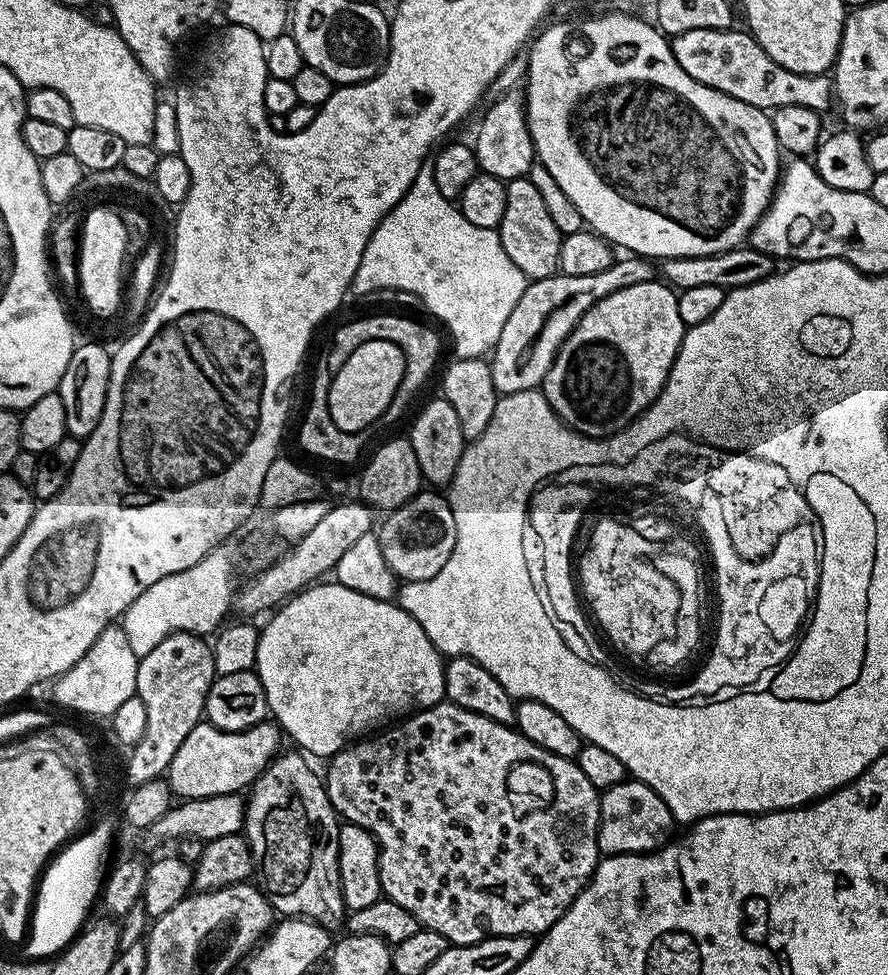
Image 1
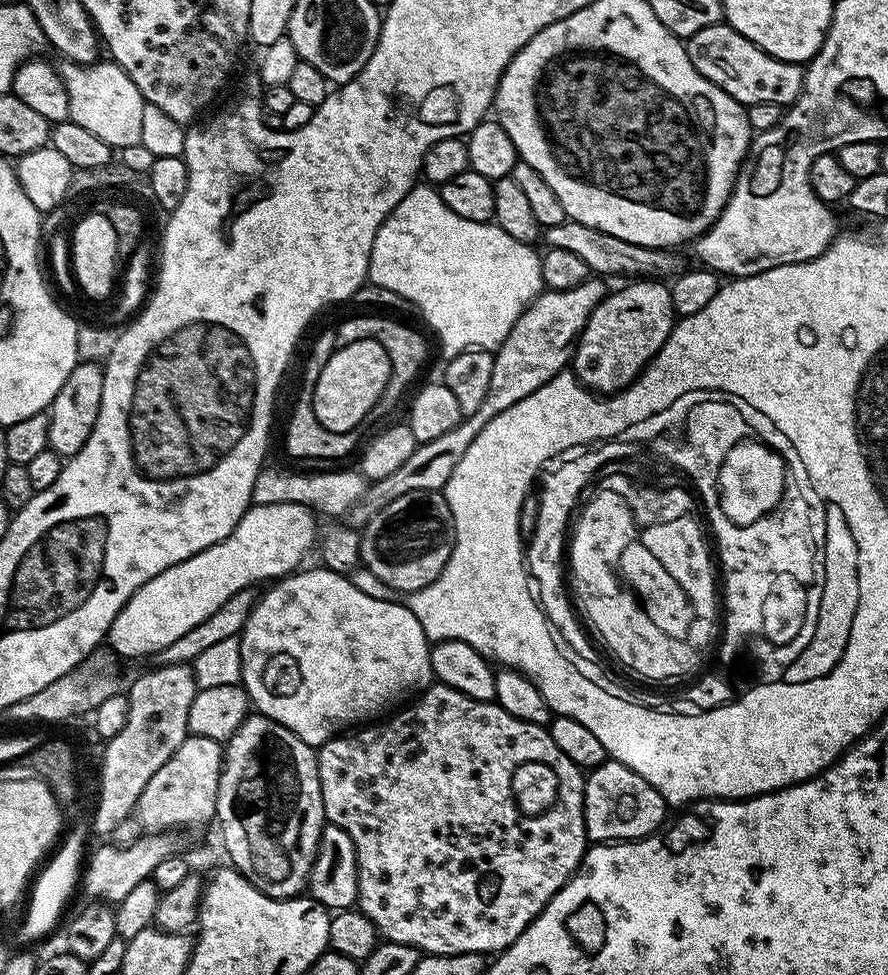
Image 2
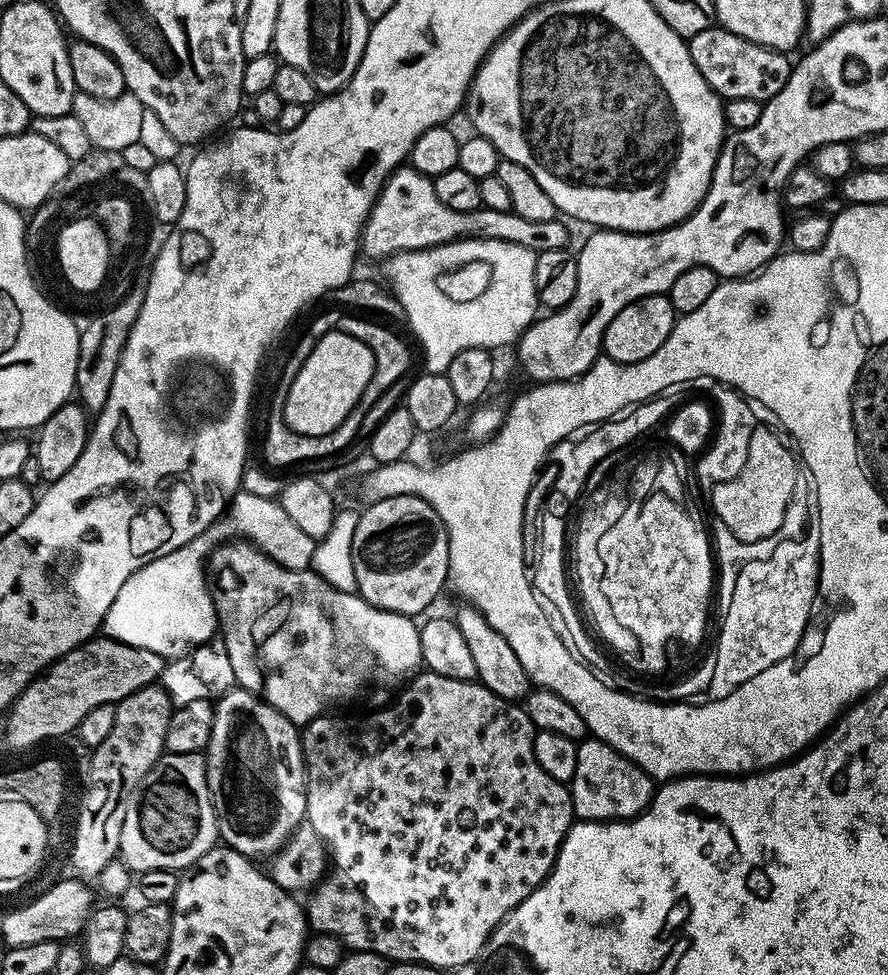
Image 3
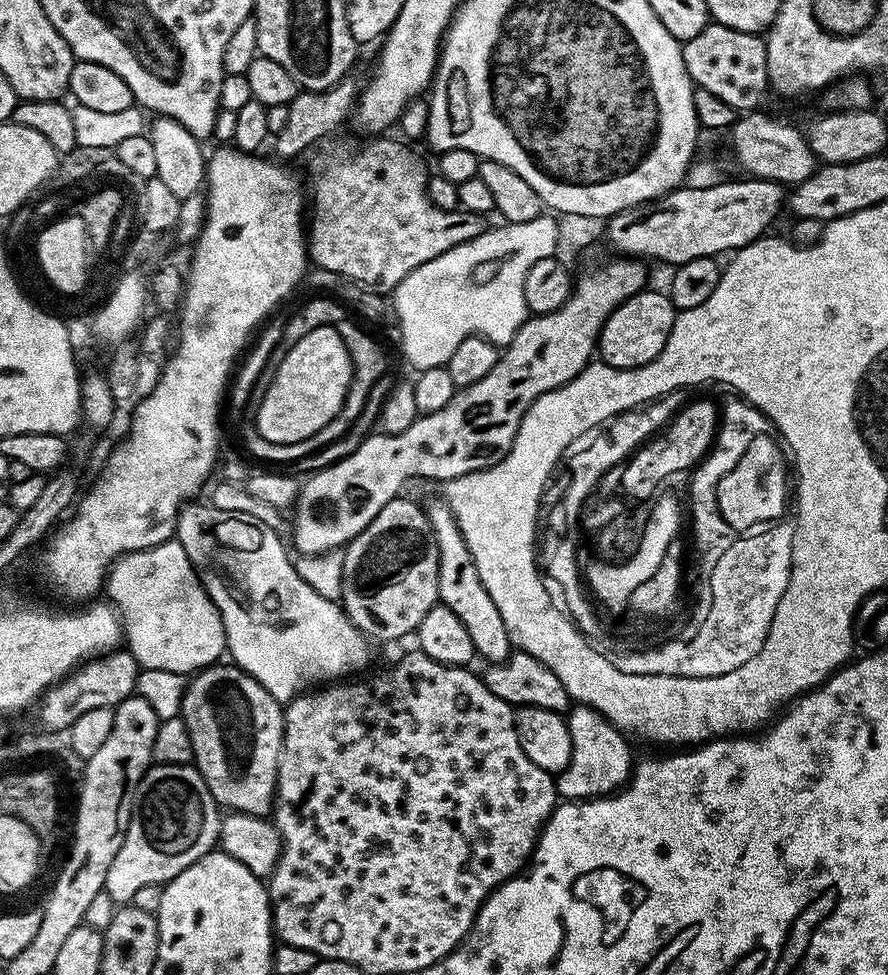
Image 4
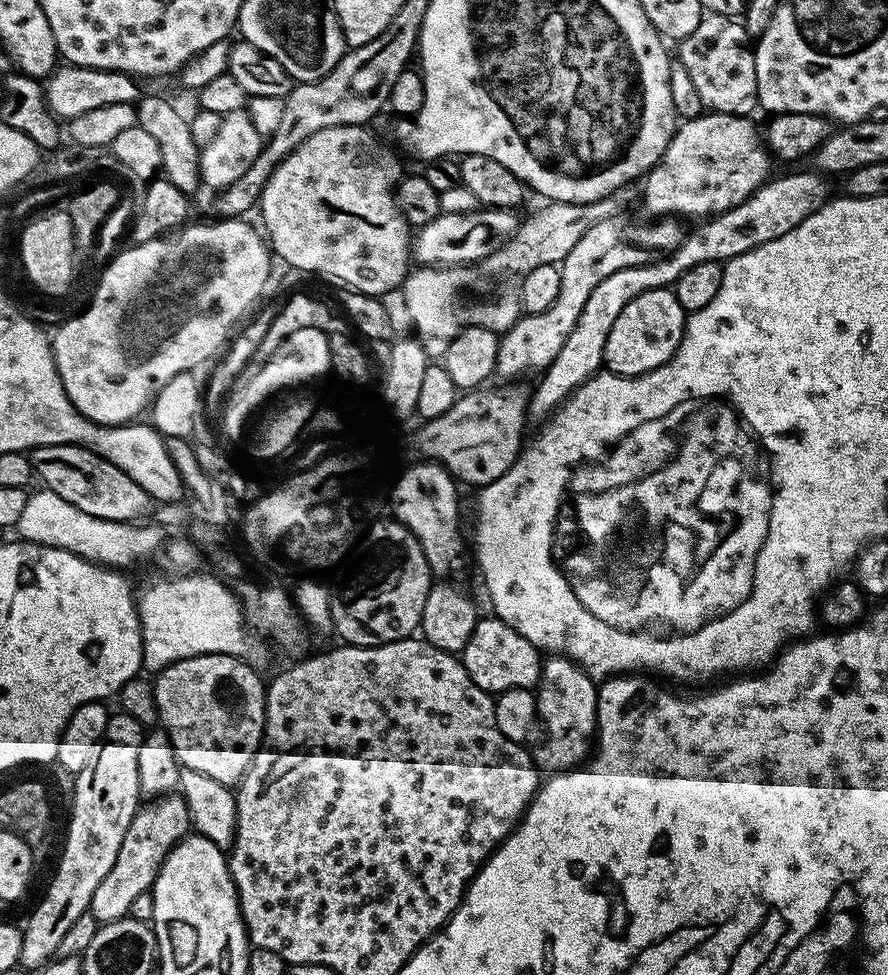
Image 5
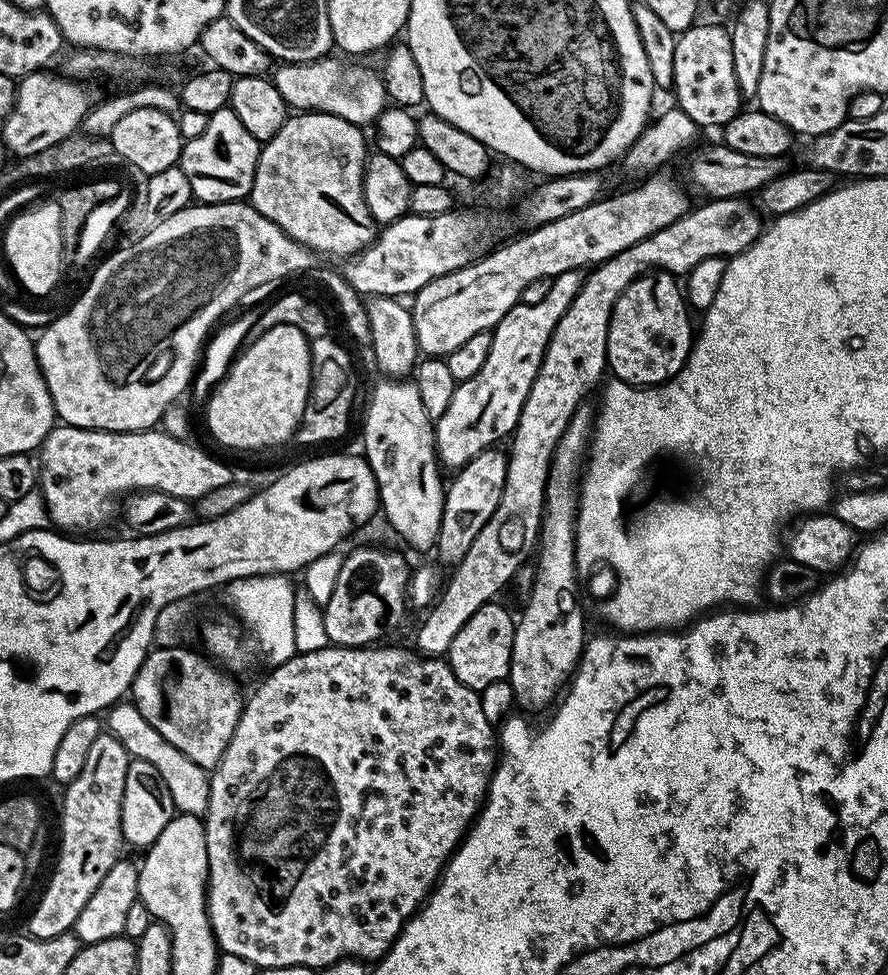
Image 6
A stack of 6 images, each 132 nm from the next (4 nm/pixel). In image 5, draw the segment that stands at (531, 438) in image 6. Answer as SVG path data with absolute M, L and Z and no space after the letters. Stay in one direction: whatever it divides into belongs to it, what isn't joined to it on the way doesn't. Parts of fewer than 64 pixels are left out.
M815 170L808 172L788 172L785 176L777 175L763 184L750 198L746 198L738 206L705 219L696 229L689 231L683 242L667 254L661 255L651 264L642 266L626 266L626 270L617 270L610 278L602 278L594 290L590 290L590 298L586 298L586 306L582 306L582 314L578 314L578 322L574 330L570 330L570 338L566 338L566 346L558 350L558 358L549 368L545 368L536 389L531 389L528 402L528 416L543 421L552 415L577 388L601 371L606 350L606 338L610 338L610 329L618 314L622 314L622 306L638 294L646 294L646 290L655 288L672 288L690 266L699 266L702 262L715 260L727 262L738 254L746 254L766 242L774 242L782 238L782 234L790 234L808 216L812 216L823 208L830 199L827 175Z

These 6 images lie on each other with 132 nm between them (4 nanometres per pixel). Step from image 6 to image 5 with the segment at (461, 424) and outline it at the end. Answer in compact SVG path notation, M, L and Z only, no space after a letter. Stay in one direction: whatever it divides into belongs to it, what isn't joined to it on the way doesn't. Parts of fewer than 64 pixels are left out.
M628 214L606 218L598 222L598 226L590 226L590 230L578 238L574 250L570 250L558 265L562 274L562 290L558 290L554 306L550 306L550 310L542 310L542 314L521 315L514 326L500 336L495 375L504 379L501 381L516 382L527 372L540 374L552 365L554 358L558 358L558 350L566 346L566 338L570 338L570 330L574 330L578 314L582 314L582 306L586 306L586 298L590 298L590 290L594 290L602 278L610 278L610 274L626 270L626 266L651 264L661 254L673 252L683 242L686 228L680 225L683 223L679 219L644 220L631 220Z

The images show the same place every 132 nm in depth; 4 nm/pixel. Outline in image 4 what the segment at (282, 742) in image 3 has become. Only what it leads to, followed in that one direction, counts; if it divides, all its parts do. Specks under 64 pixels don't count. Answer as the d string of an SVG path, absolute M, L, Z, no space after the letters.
M217 662L187 681L179 715L186 722L192 758L221 809L267 817L276 799L276 775L284 741L284 708L235 663Z

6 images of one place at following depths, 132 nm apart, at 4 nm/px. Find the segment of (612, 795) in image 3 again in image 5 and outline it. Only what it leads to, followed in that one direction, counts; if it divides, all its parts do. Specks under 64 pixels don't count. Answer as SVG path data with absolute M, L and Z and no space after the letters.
M552 654L543 661L540 669L540 683L535 689L536 715L539 727L544 727L544 737L537 748L531 749L532 759L536 767L544 774L571 772L583 765L589 759L594 748L594 741L598 731L596 715L598 714L598 684L583 668L567 656Z

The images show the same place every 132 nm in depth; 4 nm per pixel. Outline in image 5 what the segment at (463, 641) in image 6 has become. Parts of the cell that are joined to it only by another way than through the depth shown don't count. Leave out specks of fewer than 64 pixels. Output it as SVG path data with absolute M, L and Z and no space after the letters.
M495 618L477 619L474 632L466 642L462 653L464 669L470 678L483 692L499 694L512 688L535 689L540 683L542 653L518 630L514 630L506 622Z

